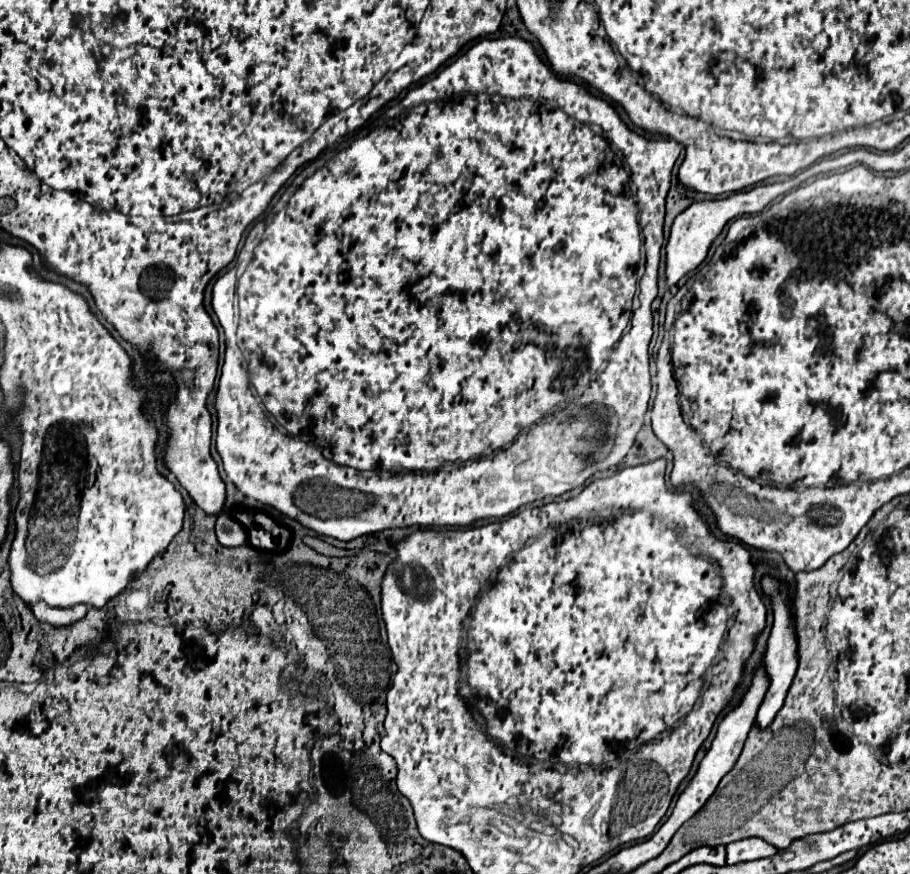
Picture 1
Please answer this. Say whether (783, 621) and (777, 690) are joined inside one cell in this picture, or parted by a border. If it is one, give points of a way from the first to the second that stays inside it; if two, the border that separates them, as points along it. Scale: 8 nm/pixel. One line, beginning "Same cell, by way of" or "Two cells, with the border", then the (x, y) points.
Same cell, by way of (777, 671)

